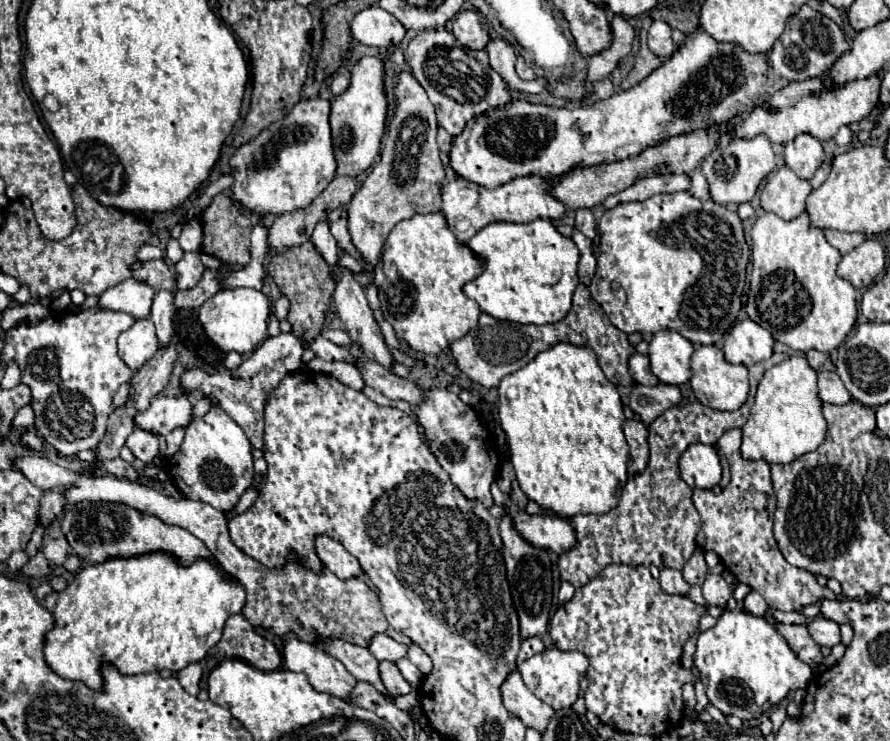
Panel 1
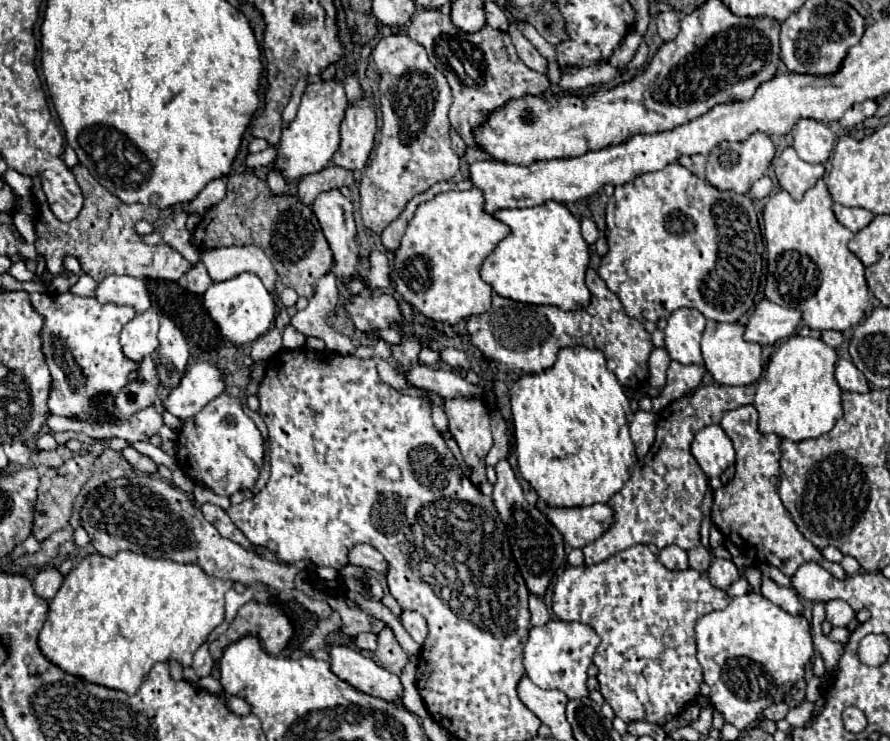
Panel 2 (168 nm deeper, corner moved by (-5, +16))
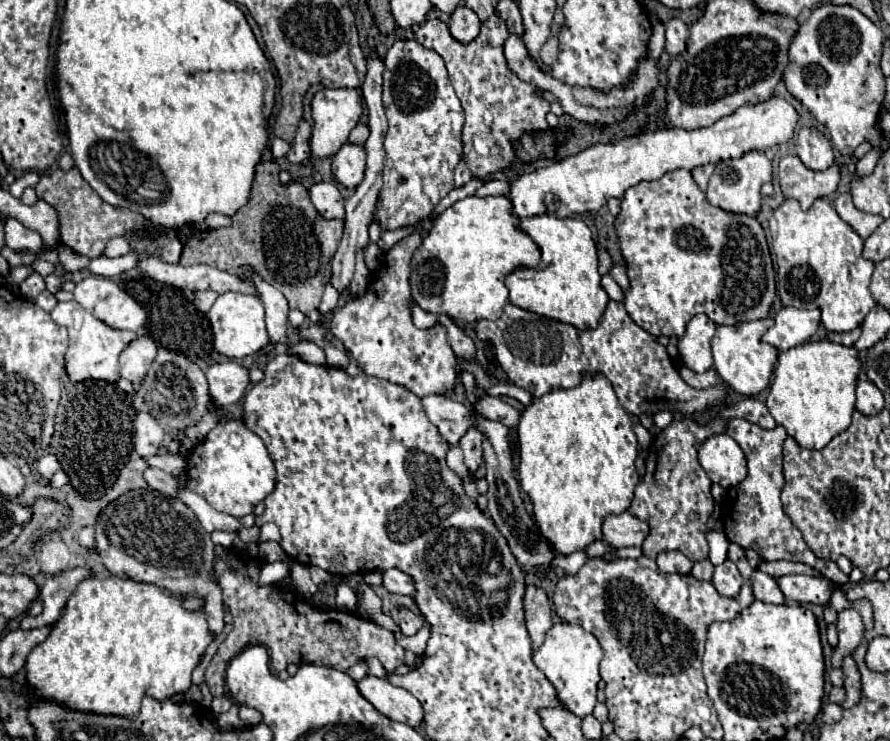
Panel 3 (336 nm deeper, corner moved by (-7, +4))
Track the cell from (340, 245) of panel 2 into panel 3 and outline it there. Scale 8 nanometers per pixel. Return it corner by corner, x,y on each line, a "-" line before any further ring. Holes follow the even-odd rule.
320,182
310,188
310,198
316,210
326,220
342,220
344,218
344,198
334,182

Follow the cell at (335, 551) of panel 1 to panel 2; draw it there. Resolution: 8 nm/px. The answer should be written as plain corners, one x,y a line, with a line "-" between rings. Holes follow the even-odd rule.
360,544
360,546
352,548
350,564
362,566
362,568
366,568
370,572
380,572
380,574
388,572
388,562
384,560
384,556
376,548
372,548
368,544

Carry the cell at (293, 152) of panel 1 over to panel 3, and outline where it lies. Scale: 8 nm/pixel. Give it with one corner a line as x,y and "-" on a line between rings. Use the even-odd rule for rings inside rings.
324,88
312,98
312,136
310,136
310,158
334,156
344,142
348,142
350,130
362,116
362,102
356,90
350,88

